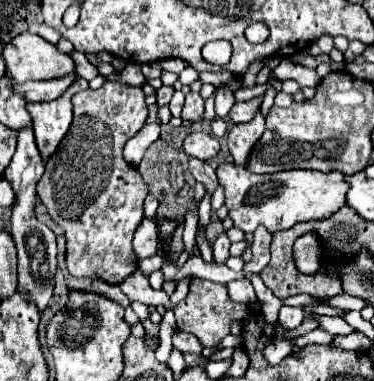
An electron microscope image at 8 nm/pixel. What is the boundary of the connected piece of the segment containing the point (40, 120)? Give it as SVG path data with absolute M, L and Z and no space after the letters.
M77 78L59 98L51 102L37 102L37 104L27 104L29 114L33 116L33 130L35 130L35 140L39 146L39 152L43 160L47 162L49 156L57 150L59 142L67 134L71 120L73 120L73 108L71 108L71 98L73 94L87 90L89 82L83 78Z

